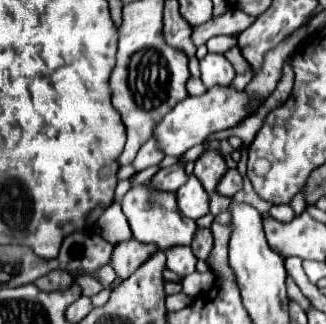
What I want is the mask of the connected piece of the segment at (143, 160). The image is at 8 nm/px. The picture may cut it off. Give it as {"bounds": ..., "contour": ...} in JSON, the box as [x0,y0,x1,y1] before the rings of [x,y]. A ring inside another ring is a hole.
{"bounds":[132,138,164,172],"contour":[[[150,138],[150,140],[140,148],[140,152],[138,152],[138,156],[134,158],[132,166],[134,166],[136,172],[140,172],[140,170],[144,170],[144,168],[148,168],[148,166],[156,166],[162,158],[164,158],[164,154],[156,148],[156,140]]]}

